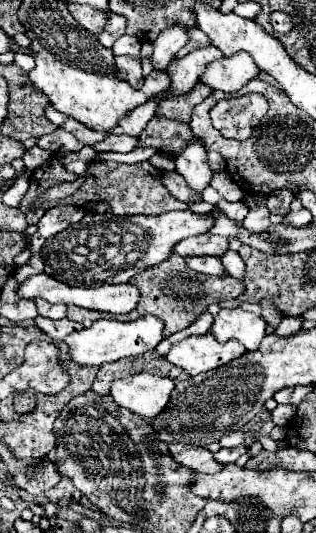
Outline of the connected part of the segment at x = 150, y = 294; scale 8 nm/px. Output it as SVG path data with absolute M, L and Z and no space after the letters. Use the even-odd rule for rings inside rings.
M176 253L170 255L170 259L136 273L128 283L134 283L134 287L138 287L138 291L142 291L142 299L138 301L138 307L130 313L111 315L110 317L118 321L129 322L150 313L150 315L164 321L166 337L180 331L180 329L186 329L190 323L194 323L194 319L198 315L208 311L210 303L220 303L224 299L228 299L228 301L238 299L238 295L242 291L242 283L234 281L234 277L230 277L230 275L210 277L210 275L198 273L198 271L190 269L186 265L184 257L180 257Z

